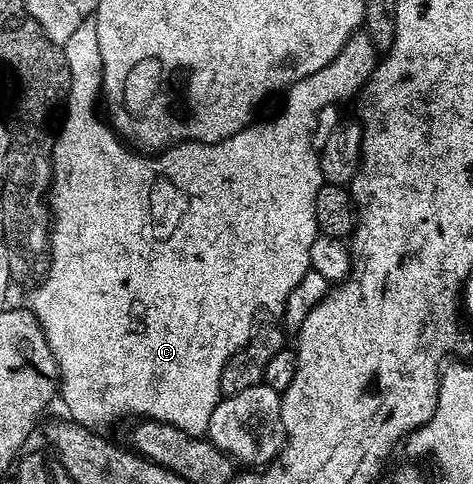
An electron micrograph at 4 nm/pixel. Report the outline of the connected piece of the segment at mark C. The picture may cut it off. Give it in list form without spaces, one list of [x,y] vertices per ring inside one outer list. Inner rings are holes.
[[[362,29],[355,31],[340,53],[336,53],[326,71],[318,71],[314,79],[306,79],[306,83],[298,83],[298,87],[294,87],[294,95],[290,95],[290,103],[286,103],[286,115],[282,115],[282,119],[270,123],[263,118],[254,126],[254,131],[246,131],[246,135],[238,135],[238,139],[230,139],[230,143],[224,143],[222,147],[189,147],[180,143],[171,151],[143,153],[116,143],[110,135],[106,135],[106,139],[62,139],[58,144],[56,185],[49,191],[50,210],[54,213],[54,230],[48,235],[50,271],[33,288],[28,303],[40,321],[44,337],[48,337],[48,345],[58,362],[60,399],[66,402],[65,414],[73,422],[91,429],[102,429],[105,423],[138,415],[136,417],[143,420],[179,427],[190,435],[202,437],[207,434],[213,410],[220,400],[224,365],[249,343],[255,319],[254,307],[266,307],[266,275],[270,275],[270,312],[278,317],[282,315],[290,294],[312,271],[312,245],[320,234],[317,201],[322,194],[324,180],[316,141],[314,145],[316,129],[310,124],[310,119],[314,119],[314,111],[318,111],[326,99],[334,99],[341,104],[354,94],[357,96],[370,78],[370,62],[379,59],[379,52],[370,35]],[[250,251],[254,251],[254,267],[246,263],[246,259],[250,259]]]

